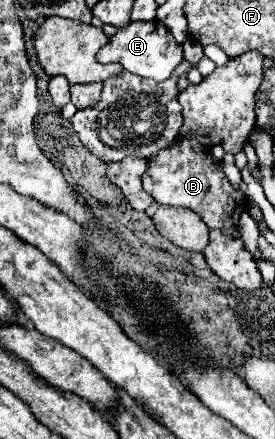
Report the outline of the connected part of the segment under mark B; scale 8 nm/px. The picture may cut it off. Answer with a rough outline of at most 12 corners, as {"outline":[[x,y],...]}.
{"outline":[[196,139],[150,157],[144,189],[232,229],[246,195]]}

